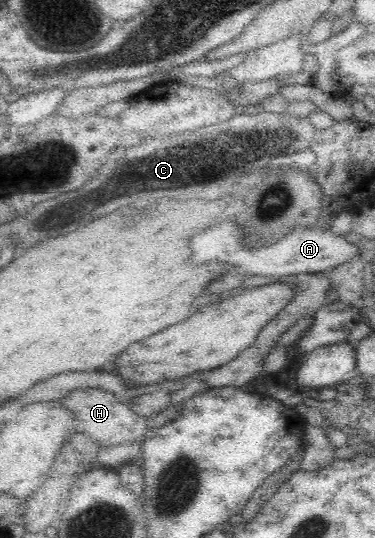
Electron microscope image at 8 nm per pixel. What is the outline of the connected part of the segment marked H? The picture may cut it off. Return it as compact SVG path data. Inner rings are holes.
M86 388L86 390L72 392L70 396L62 398L60 402L73 413L79 430L96 440L100 448L143 438L145 430L152 425L151 419L135 414L129 408L126 400L116 400L114 396L115 394L110 394L100 388L92 388L92 390Z

